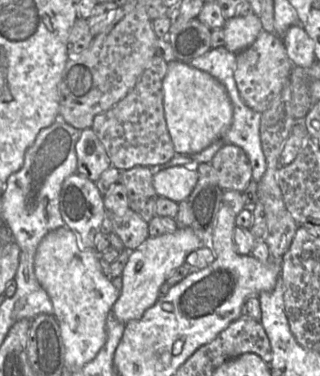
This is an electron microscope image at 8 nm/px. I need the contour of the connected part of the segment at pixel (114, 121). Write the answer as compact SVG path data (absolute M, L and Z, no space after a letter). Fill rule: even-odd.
M155 55L132 90L117 104L94 117L94 131L110 159L120 171L135 166L155 166L171 160L176 152L169 134L163 106L163 79L168 63Z

